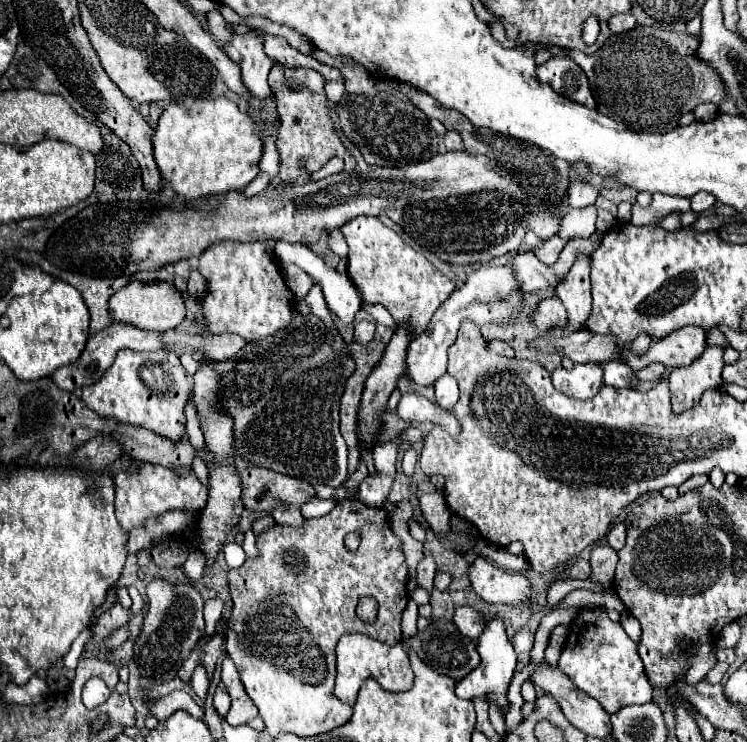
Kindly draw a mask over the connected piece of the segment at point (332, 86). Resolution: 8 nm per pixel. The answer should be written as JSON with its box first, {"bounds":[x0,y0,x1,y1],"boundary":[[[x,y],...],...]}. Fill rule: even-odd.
{"bounds":[325,81,345,103],"boundary":[[[326,81],[325,93],[327,93],[329,101],[339,103],[341,97],[343,97],[343,93],[345,93],[345,85],[343,83],[329,83],[329,81]]]}

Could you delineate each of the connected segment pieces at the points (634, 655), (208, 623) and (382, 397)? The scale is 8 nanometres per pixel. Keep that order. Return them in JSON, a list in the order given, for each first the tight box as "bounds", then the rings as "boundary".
[{"bounds":[559,607,653,715],"boundary":[[[585,607],[569,625],[569,635],[561,651],[559,669],[587,695],[595,697],[611,715],[627,705],[643,705],[651,701],[653,689],[647,681],[637,643],[627,637],[619,623],[607,617],[603,607]]]},{"bounds":[201,599,225,643],"boundary":[[[211,599],[205,603],[205,633],[201,642],[203,643],[208,637],[212,636],[215,632],[217,623],[221,619],[225,603],[221,599]]]},{"bounds":[357,325,413,445],"boundary":[[[397,325],[397,331],[393,333],[385,353],[383,353],[383,359],[379,361],[379,365],[371,371],[371,375],[367,377],[365,381],[365,391],[363,391],[363,399],[361,399],[361,405],[359,405],[359,419],[357,419],[357,429],[359,429],[359,439],[365,441],[367,445],[375,445],[373,443],[373,435],[377,433],[379,429],[379,415],[387,409],[387,401],[391,397],[391,393],[395,391],[397,387],[397,381],[399,377],[407,375],[407,351],[409,351],[409,343],[413,339],[413,333],[409,327],[403,327],[403,325]]]}]

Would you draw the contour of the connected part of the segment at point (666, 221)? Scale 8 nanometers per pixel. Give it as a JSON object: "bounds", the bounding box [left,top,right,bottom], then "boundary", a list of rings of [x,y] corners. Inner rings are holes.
{"bounds":[654,212,682,231],"boundary":[[[673,212],[654,225],[664,228],[666,231],[675,231],[682,227],[678,212]]]}

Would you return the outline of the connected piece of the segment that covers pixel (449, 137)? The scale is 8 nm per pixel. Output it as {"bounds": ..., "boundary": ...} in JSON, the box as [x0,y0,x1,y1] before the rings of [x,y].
{"bounds":[443,131,463,151],"boundary":[[[447,131],[443,135],[443,143],[445,143],[447,151],[463,151],[463,141],[455,131]]]}

